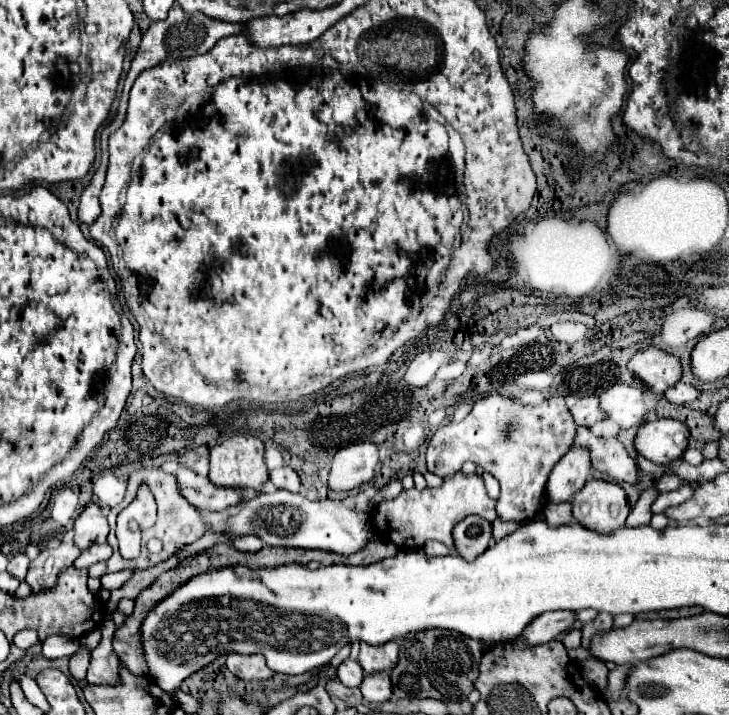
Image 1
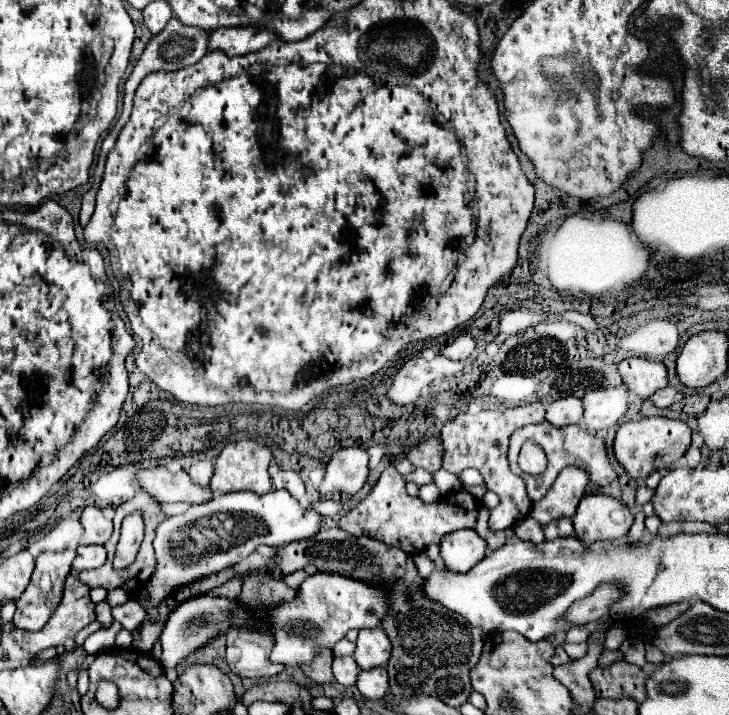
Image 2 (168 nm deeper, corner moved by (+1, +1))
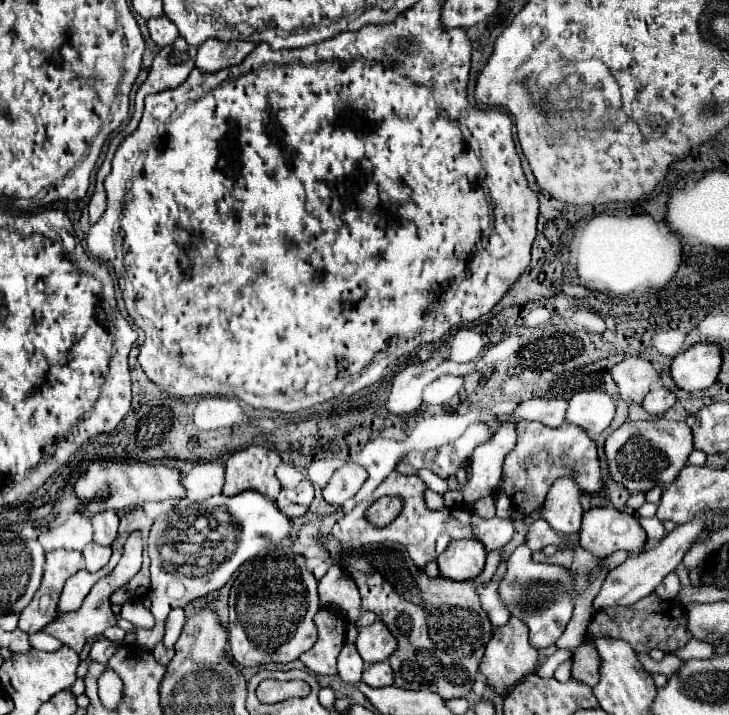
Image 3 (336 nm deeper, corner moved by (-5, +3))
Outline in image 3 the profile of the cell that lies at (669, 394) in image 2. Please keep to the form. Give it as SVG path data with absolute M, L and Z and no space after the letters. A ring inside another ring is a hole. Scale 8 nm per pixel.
M653 388L647 396L645 396L645 400L643 400L643 408L651 414L651 416L659 416L659 414L663 414L665 410L669 410L673 404L675 404L675 394L673 392L669 392L669 390L665 390L665 388Z

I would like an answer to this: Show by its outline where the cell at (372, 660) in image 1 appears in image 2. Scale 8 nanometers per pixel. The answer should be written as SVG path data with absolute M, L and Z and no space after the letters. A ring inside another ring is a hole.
M377 628L373 632L369 632L369 630L359 632L353 658L361 670L387 666L389 656L391 656L391 642L385 636L383 628Z

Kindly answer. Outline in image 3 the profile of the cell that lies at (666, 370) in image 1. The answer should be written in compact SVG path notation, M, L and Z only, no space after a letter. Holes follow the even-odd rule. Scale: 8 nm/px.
M625 358L617 366L613 366L611 376L617 384L619 396L625 402L639 402L639 404L651 390L651 384L659 380L659 374L645 358Z

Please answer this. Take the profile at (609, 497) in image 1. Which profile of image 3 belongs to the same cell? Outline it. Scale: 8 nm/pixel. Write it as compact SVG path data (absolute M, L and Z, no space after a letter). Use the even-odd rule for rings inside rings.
M591 508L583 514L579 532L581 548L597 558L607 558L617 550L639 554L645 550L647 534L639 522L615 508Z

